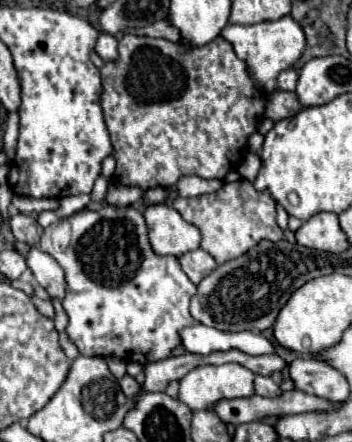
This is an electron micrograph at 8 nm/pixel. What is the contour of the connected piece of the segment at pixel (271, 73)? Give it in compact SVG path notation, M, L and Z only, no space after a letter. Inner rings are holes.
M284 16L280 20L272 22L260 22L260 24L228 24L222 30L222 36L234 46L234 52L248 64L250 74L258 86L262 86L266 92L274 92L276 78L282 70L290 68L306 50L306 36L302 26L292 18Z

